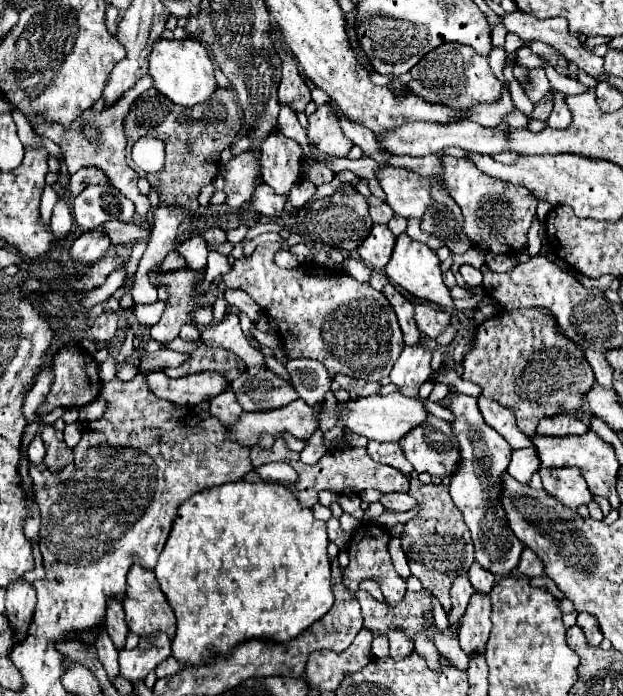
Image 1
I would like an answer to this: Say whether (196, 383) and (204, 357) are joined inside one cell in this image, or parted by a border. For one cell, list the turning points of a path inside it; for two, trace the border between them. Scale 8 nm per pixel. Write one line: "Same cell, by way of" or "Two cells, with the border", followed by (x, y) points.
Two cells, with the border (163, 371), (169, 378), (182, 378), (183, 376), (190, 376), (191, 374), (215, 371), (218, 372), (220, 375), (226, 375), (230, 383)

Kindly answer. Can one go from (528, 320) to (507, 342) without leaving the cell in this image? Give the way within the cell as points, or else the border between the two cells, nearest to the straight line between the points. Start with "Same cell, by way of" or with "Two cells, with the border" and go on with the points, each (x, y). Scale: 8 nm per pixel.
Same cell, by way of (521, 335)

